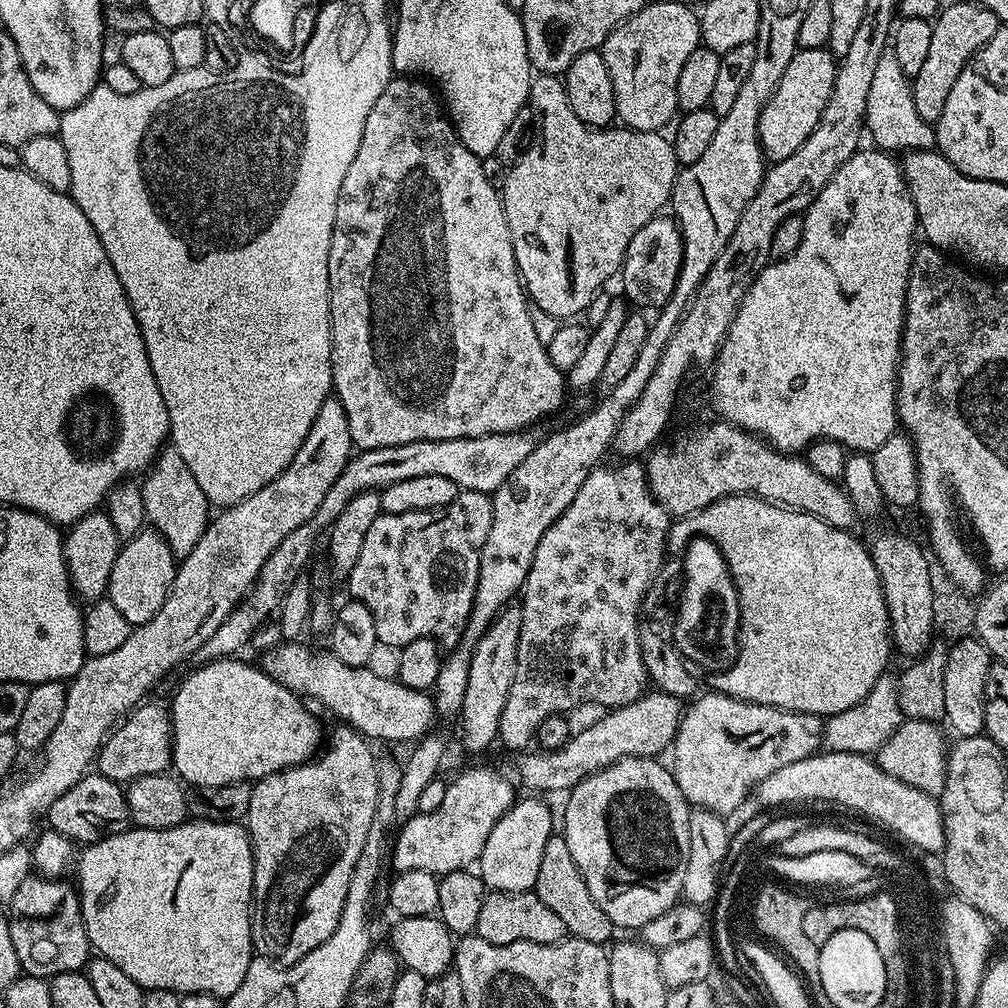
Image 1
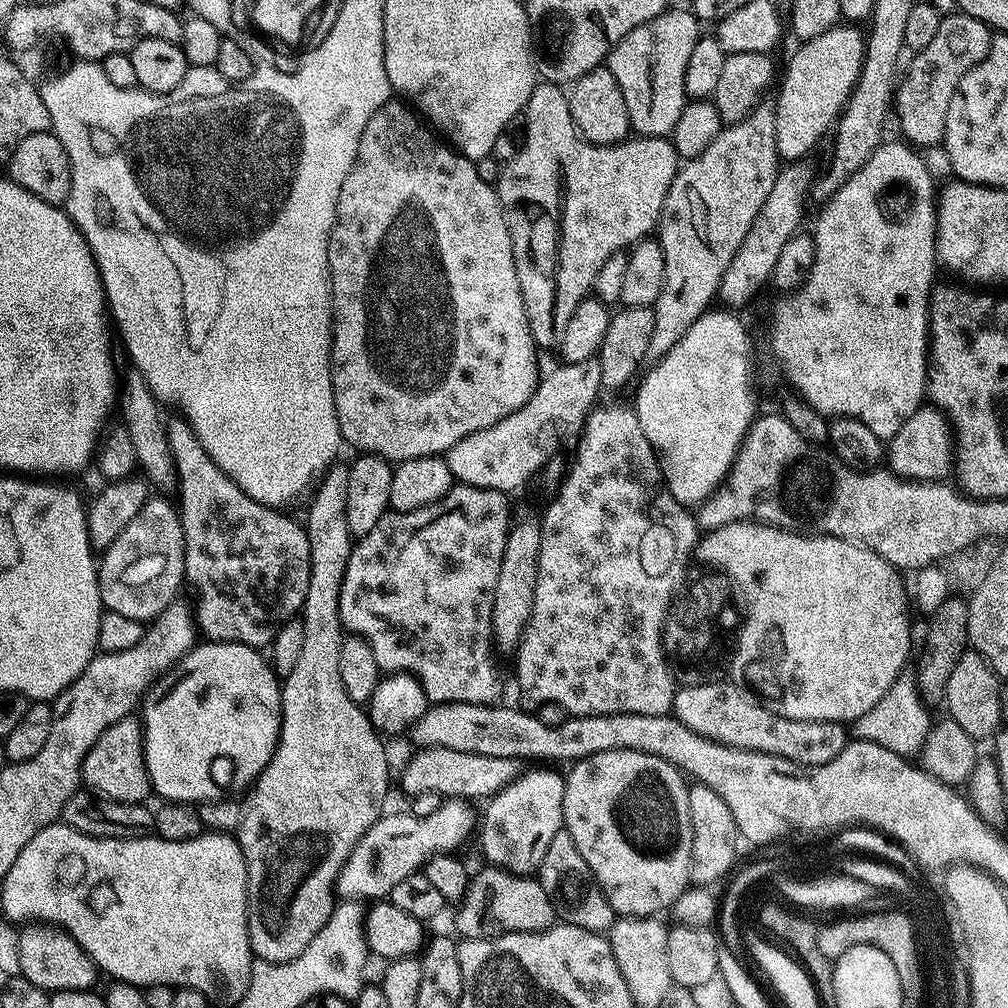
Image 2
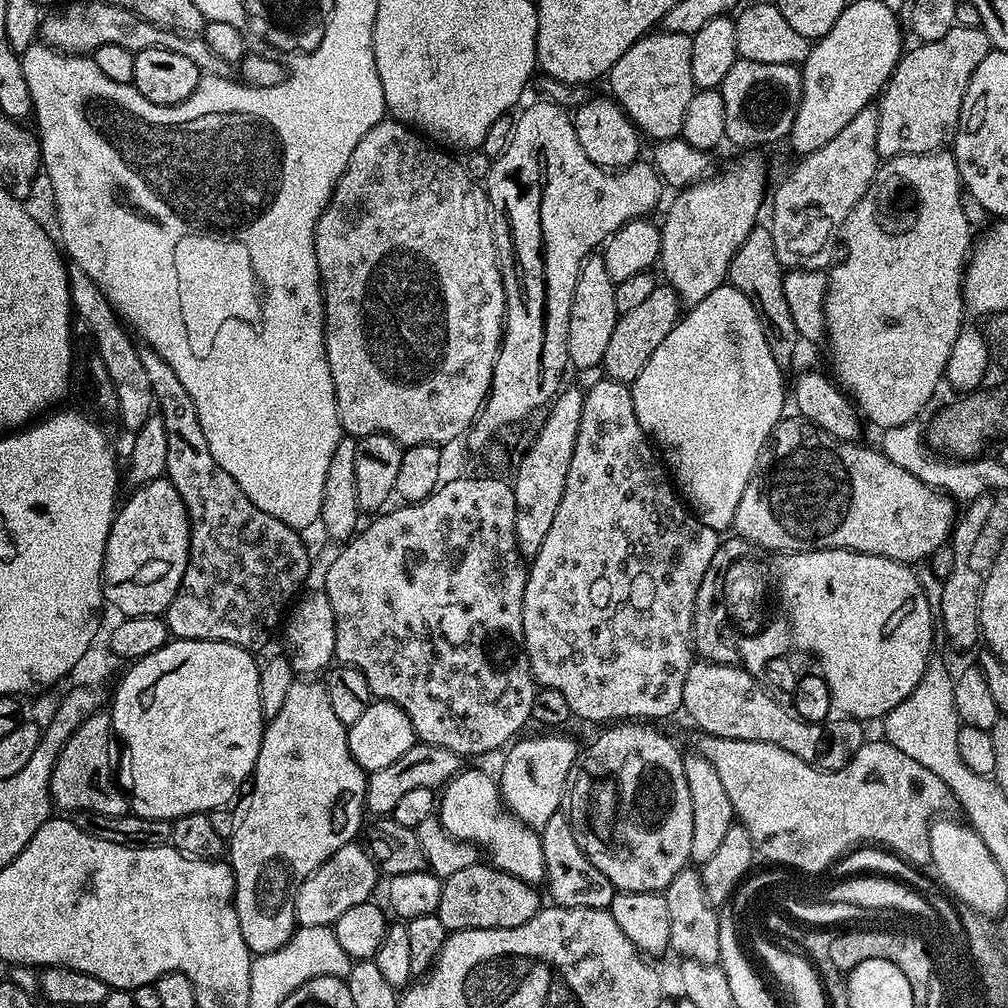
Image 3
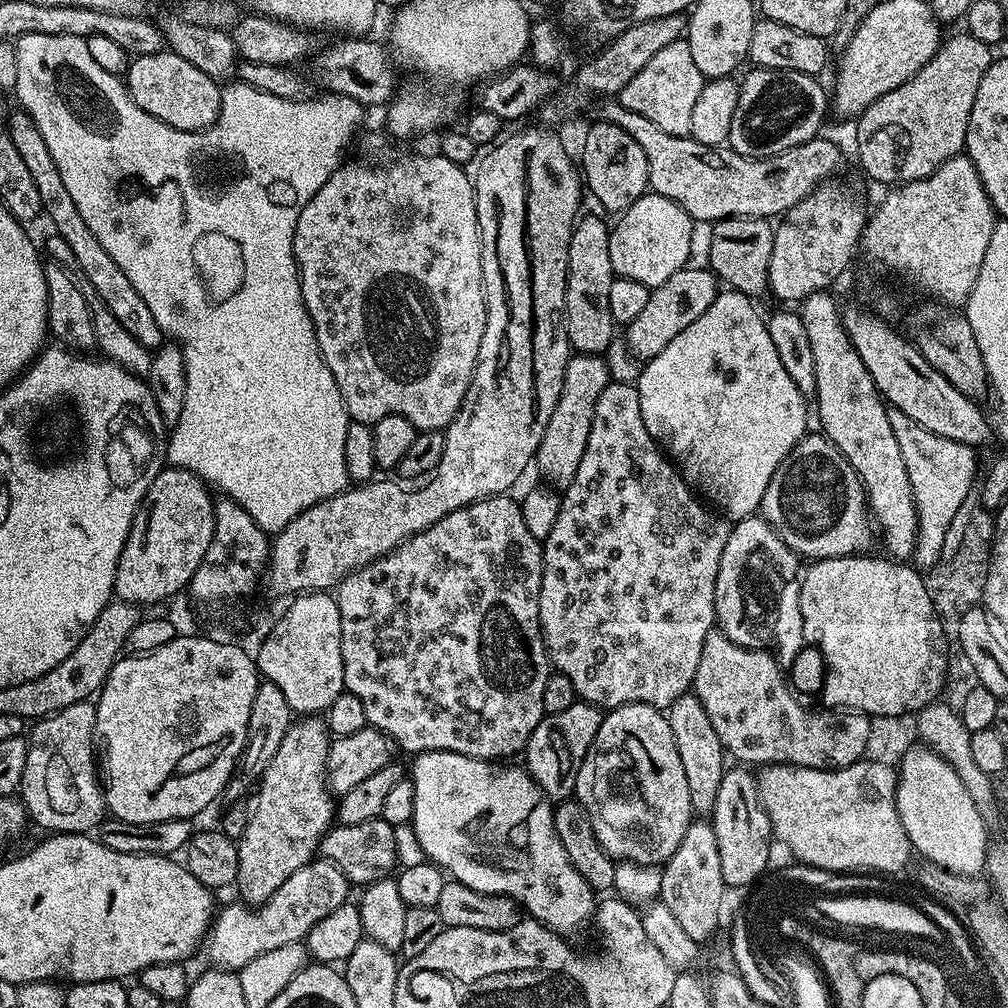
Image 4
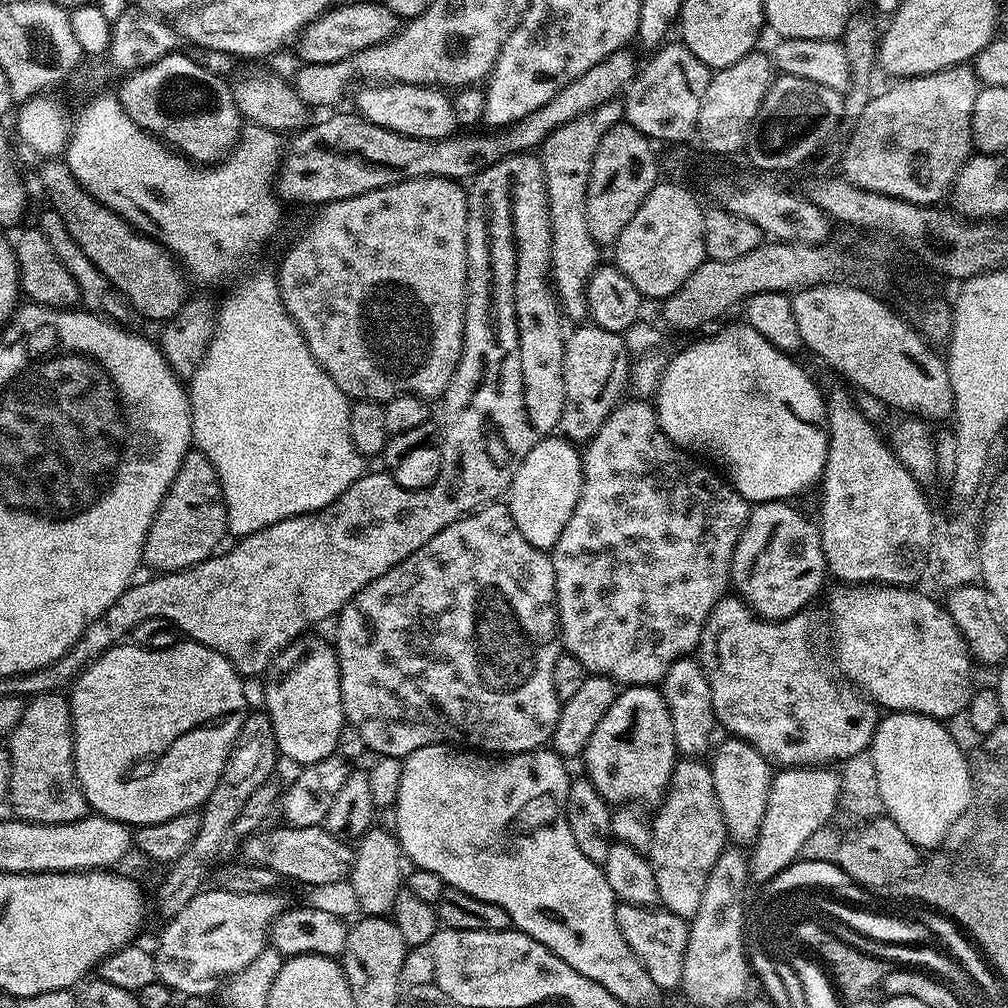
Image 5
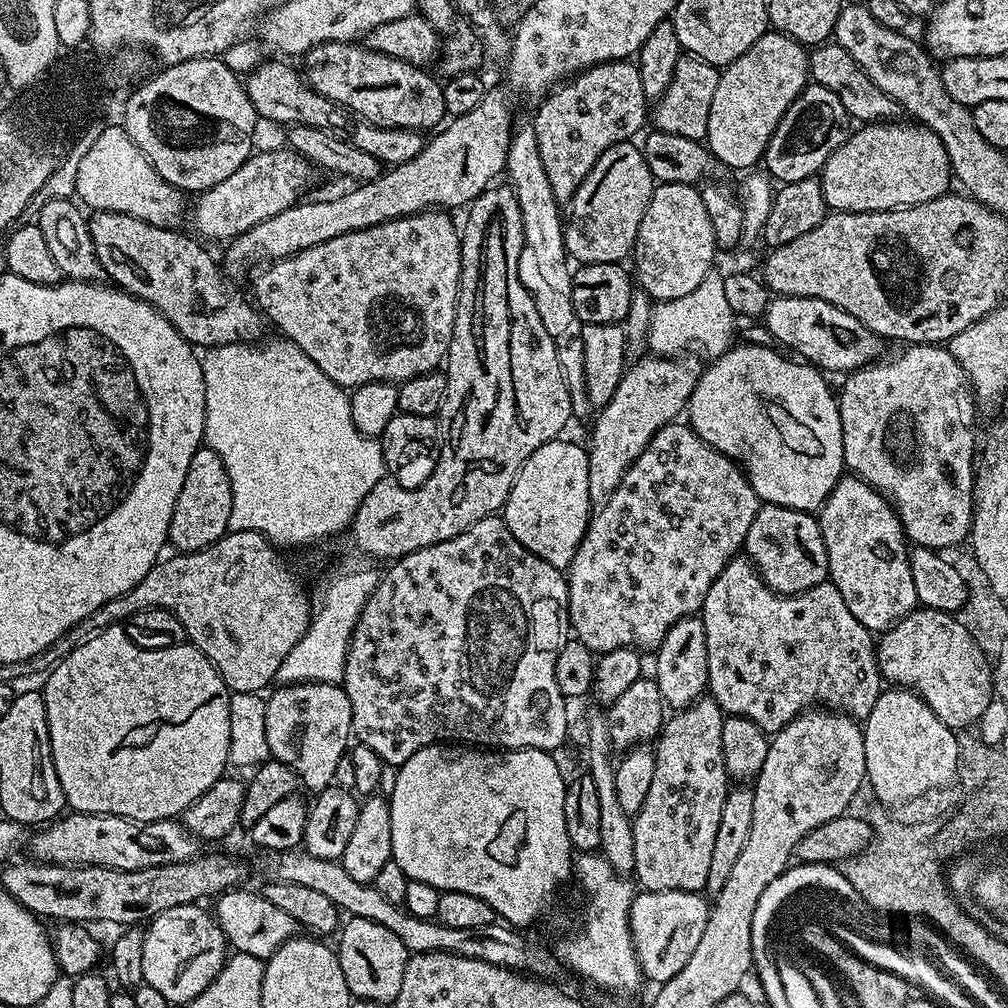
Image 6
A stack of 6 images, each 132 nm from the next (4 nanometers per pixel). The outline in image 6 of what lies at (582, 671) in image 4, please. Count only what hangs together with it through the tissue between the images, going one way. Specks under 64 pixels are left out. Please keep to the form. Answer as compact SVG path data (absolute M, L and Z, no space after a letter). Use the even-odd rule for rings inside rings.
M673 422L662 426L652 437L652 441L641 452L641 456L628 467L621 478L620 485L609 496L609 502L598 513L591 513L588 521L588 529L566 569L568 581L568 622L575 639L580 640L595 654L618 650L619 648L634 648L637 650L655 650L666 638L666 630L674 626L683 616L697 615L703 609L706 602L706 594L710 594L710 586L722 574L722 570L728 565L733 556L737 555L744 547L746 530L754 522L762 502L750 486L747 476L744 475L740 465L735 464L728 456L724 456L718 450L714 450L691 427L684 422Z

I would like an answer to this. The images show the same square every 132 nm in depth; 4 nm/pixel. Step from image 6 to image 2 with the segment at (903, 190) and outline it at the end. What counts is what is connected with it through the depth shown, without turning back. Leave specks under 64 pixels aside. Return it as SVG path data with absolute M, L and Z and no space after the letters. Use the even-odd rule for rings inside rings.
M958 10L952 16L943 17L930 46L913 55L894 93L894 120L896 116L900 123L899 135L909 145L926 149L943 141L950 98L954 98L958 82L962 82L965 74L986 58L993 35L988 25Z

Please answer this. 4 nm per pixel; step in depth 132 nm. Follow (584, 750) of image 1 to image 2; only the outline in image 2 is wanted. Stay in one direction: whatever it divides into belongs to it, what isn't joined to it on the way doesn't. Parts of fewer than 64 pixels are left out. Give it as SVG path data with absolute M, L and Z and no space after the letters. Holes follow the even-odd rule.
M420 748L405 762L404 769L400 772L400 788L408 798L433 792L441 798L459 798L475 802L479 796L495 796L516 779L522 771L520 764L521 761L517 757L492 758L486 754L470 754L449 748Z

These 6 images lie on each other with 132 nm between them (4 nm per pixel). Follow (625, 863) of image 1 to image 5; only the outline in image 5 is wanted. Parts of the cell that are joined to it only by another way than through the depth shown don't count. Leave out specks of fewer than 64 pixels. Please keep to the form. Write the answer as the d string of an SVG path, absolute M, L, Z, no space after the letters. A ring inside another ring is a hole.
M631 686L625 687L623 691L617 695L616 701L610 706L610 710L606 710L606 714L602 718L602 722L598 722L598 726L594 726L594 734L590 734L590 742L582 753L582 761L584 760L584 768L586 771L586 778L594 786L594 790L598 790L598 794L602 794L602 798L608 801L612 806L624 806L629 802L636 802L632 800L653 800L659 802L664 799L664 793L668 790L668 783L672 777L672 772L676 768L678 753L676 750L676 743L674 742L674 726L670 718L670 710L666 706L664 696L660 692L659 687L649 686L646 688L633 688Z

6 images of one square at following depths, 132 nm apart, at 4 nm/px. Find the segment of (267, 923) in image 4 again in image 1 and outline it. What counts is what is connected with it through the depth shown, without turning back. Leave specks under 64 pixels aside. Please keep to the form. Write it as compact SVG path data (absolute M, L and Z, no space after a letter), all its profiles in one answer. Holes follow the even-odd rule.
M470 768L462 773L456 781L451 781L446 790L446 798L442 798L442 806L433 812L417 812L407 822L399 825L395 833L396 845L391 845L390 862L392 858L393 869L396 872L406 870L426 870L437 874L445 874L460 869L471 869L479 861L482 854L482 846L486 846L486 838L490 838L490 830L504 816L505 812L512 807L513 781L499 776L492 768Z

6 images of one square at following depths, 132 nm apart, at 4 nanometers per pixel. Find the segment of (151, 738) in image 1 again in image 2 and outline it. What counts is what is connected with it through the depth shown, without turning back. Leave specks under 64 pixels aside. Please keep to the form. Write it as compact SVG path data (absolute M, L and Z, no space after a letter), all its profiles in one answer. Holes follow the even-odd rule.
M135 715L114 722L90 746L84 755L84 764L80 767L80 778L83 787L107 800L123 804L143 804L152 792L152 784L148 781L148 767L144 761L144 729Z

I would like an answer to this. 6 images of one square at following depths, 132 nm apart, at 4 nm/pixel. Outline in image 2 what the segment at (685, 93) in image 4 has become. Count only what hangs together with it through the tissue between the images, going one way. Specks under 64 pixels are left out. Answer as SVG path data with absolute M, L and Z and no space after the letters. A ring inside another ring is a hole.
M669 7L658 14L650 22L630 30L618 43L612 45L608 53L606 67L614 74L618 82L618 90L622 90L622 98L626 98L626 114L632 123L631 131L642 136L667 137L678 122L678 114L682 114L686 103L684 95L684 79L686 78L686 62L690 62L690 54L702 35L701 21L687 7Z

